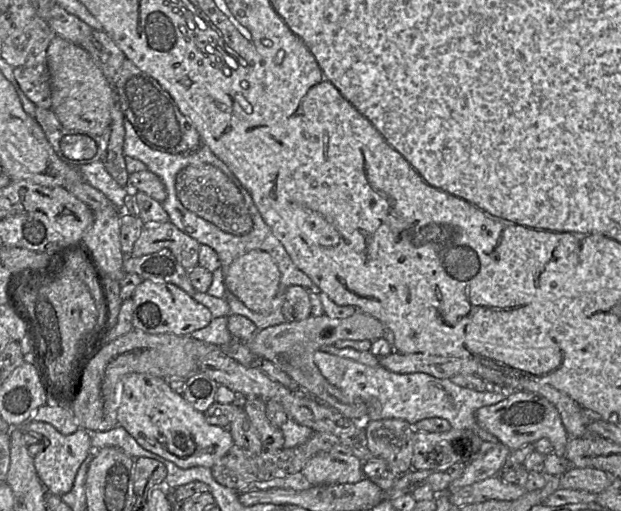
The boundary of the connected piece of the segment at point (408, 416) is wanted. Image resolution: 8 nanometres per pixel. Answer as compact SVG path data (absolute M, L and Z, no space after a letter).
M322 350L314 353L313 360L328 382L346 395L359 398L366 404L369 420L395 418L415 425L421 419L439 417L448 420L453 429L471 430L484 441L498 442L494 435L478 425L475 414L481 407L505 399L511 394L509 392L500 391L490 386L484 392L475 391L461 387L453 383L451 379L440 379L426 373L394 373L381 365L370 367Z

